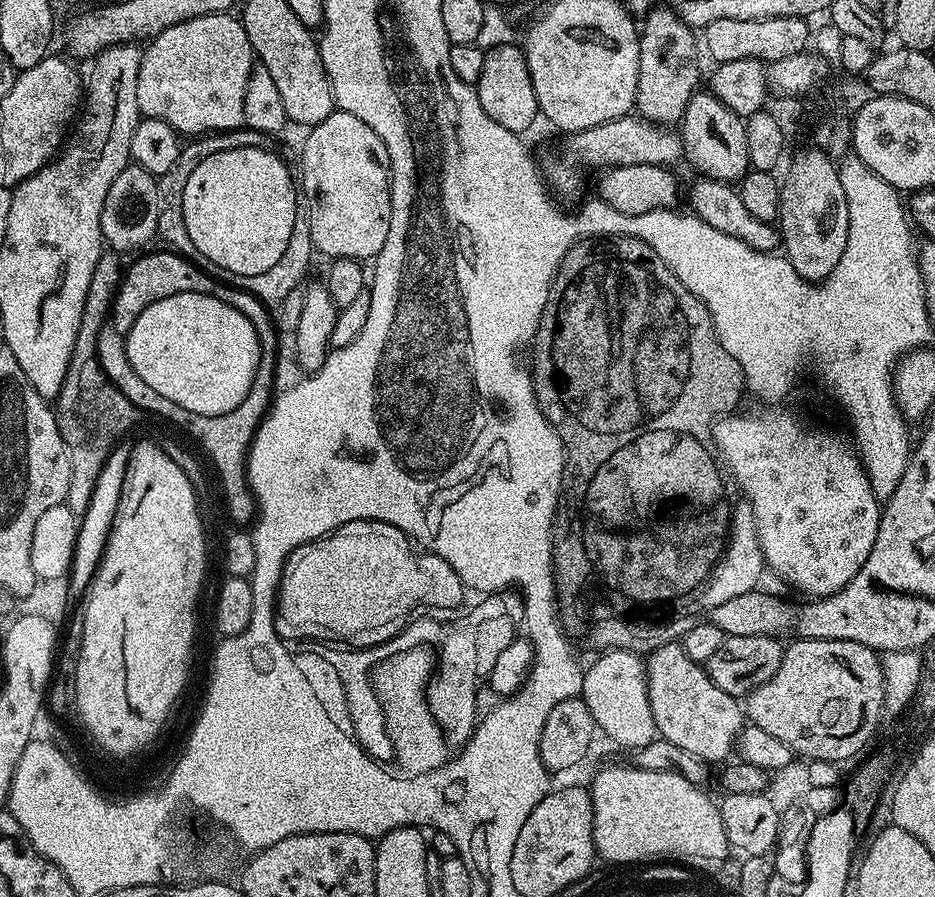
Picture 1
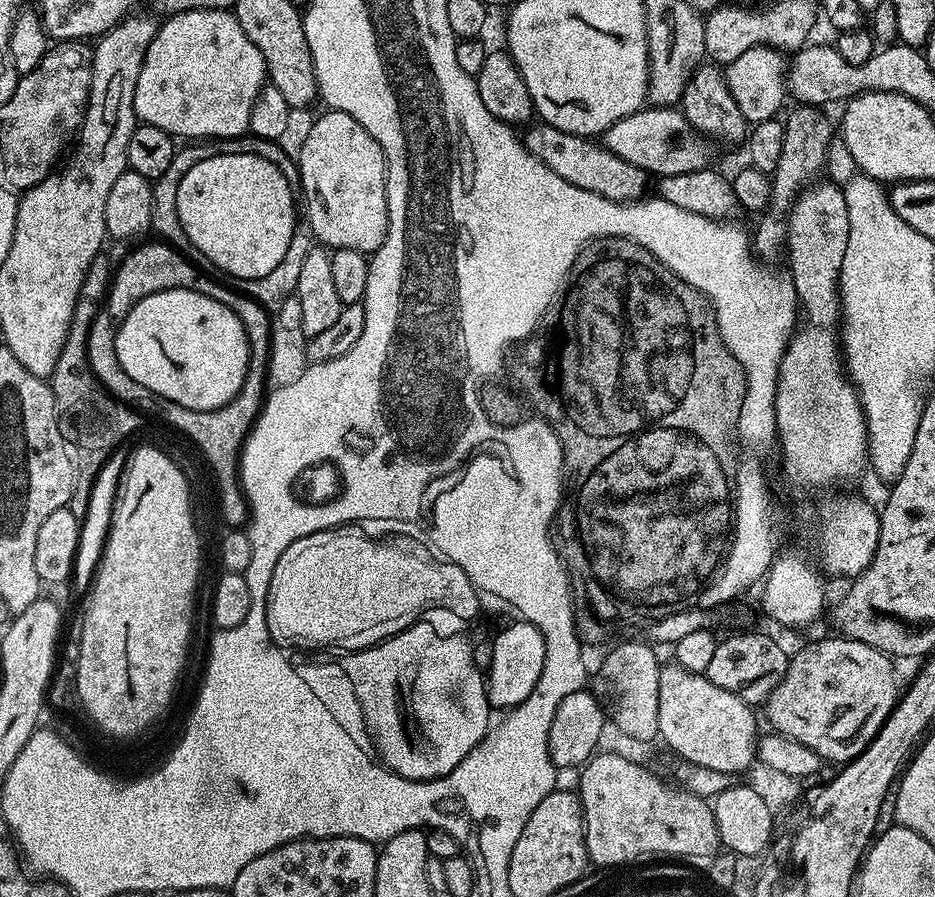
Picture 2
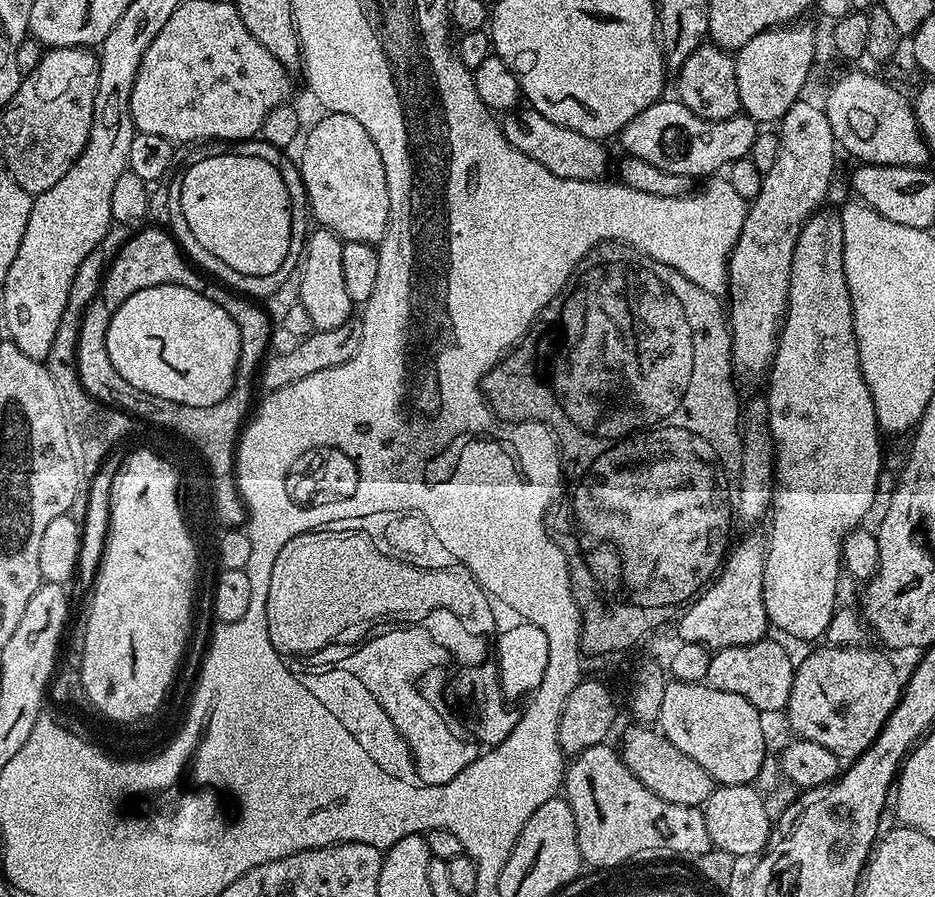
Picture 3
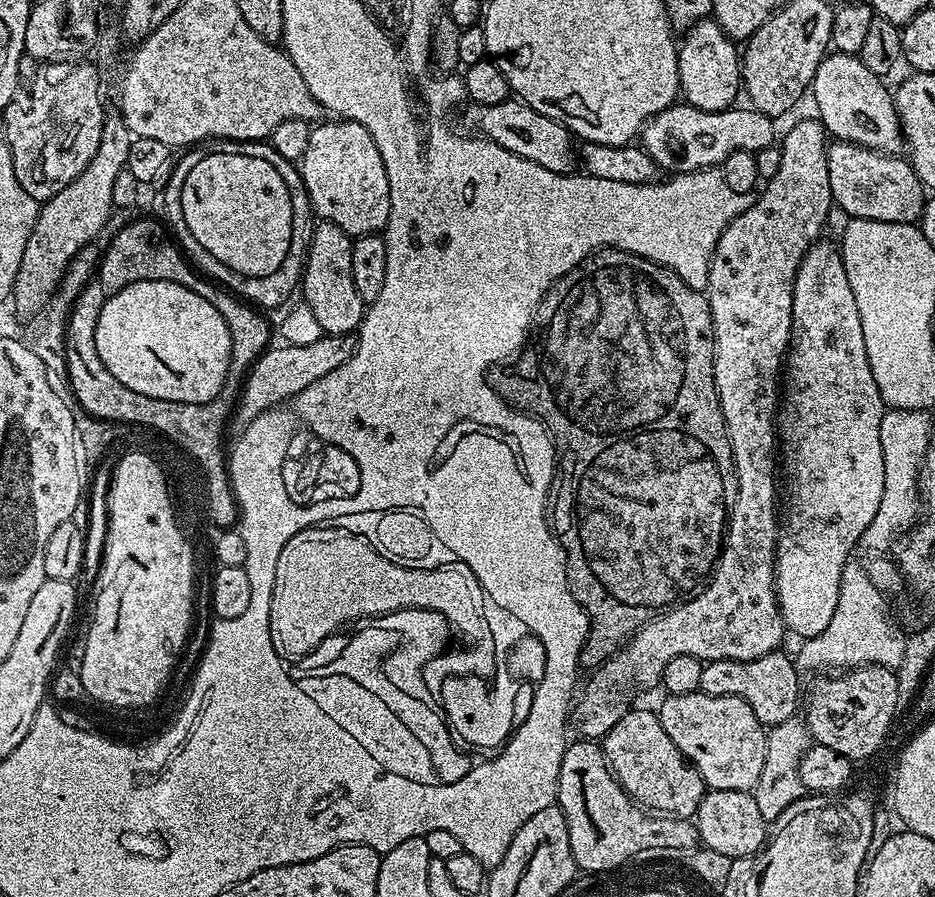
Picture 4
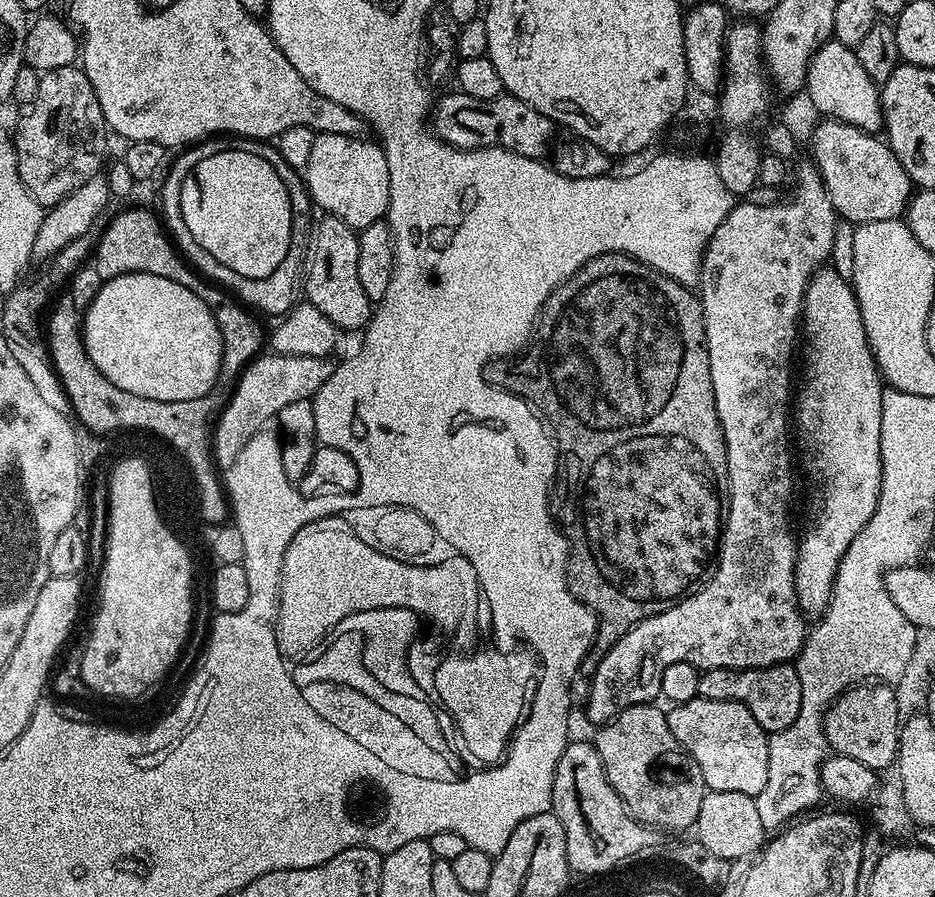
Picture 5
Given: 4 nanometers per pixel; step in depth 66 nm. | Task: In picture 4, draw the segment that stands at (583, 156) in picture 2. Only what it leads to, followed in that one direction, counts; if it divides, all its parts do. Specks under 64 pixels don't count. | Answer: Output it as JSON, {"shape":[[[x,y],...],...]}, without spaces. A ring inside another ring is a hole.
{"shape":[[[509,98],[494,106],[469,103],[467,107],[464,124],[469,133],[494,141],[498,146],[502,146],[502,150],[510,150],[510,154],[518,154],[530,162],[538,162],[538,166],[546,166],[546,170],[568,174],[575,169],[572,167],[577,167],[578,152],[574,144],[572,148],[572,133],[554,118],[538,114],[538,110],[534,110],[523,100]]]}

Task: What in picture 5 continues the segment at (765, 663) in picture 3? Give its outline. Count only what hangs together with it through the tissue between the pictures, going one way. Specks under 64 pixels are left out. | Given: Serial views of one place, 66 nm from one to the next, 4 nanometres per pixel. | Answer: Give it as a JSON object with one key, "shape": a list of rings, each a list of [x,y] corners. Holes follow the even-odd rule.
{"shape":[[[791,663],[775,664],[774,666],[766,666],[765,668],[706,668],[701,671],[700,681],[698,682],[698,696],[702,698],[710,698],[711,700],[733,700],[742,706],[746,706],[746,710],[750,710],[750,714],[754,714],[754,722],[758,722],[758,726],[762,726],[765,732],[771,734],[778,730],[786,730],[786,726],[790,726],[790,722],[794,722],[794,718],[798,718],[798,710],[802,710],[802,682],[798,682],[798,674],[795,667]]]}

